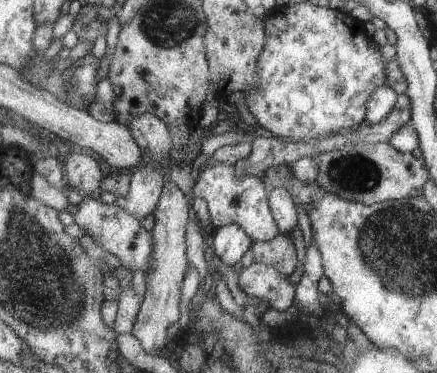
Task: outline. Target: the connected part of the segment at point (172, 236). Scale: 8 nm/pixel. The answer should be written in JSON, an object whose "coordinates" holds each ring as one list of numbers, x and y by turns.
{"coordinates":[[168,181,153,213,154,227,150,231,155,240,153,271,146,276,146,293,132,335,140,341,147,354,155,357,159,356,169,343,169,325,179,323,181,319,181,286,185,279,185,271,190,265,187,255,187,225,192,216,192,201,193,198,187,197,185,191,176,183]]}

